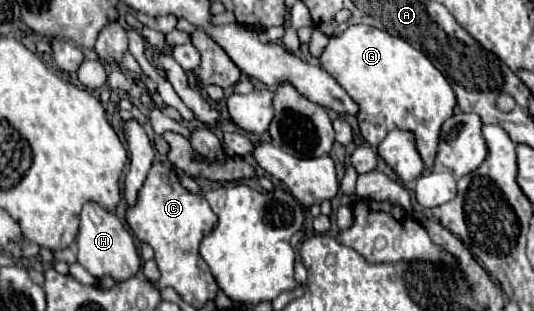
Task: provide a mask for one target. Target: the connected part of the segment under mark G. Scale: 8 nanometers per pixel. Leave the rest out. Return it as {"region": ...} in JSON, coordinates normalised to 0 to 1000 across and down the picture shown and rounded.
{"region":[[[665,77],[642,109],[624,116],[597,193],[601,219],[672,334],[672,412],[695,469],[706,469],[740,412],[770,418],[796,534],[811,534],[826,399],[848,373],[852,296],[792,167],[710,90]]]}

